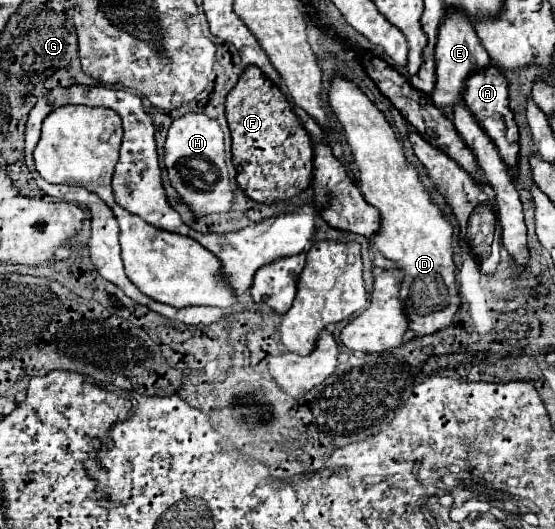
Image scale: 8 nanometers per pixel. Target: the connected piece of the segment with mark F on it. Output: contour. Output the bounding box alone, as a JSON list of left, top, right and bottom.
[226,66,314,204]

